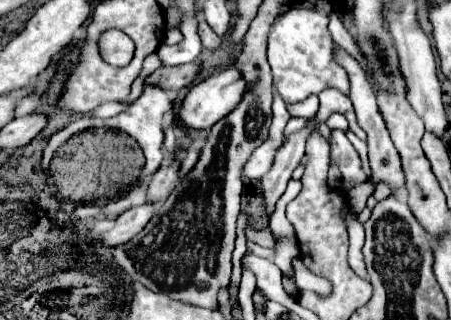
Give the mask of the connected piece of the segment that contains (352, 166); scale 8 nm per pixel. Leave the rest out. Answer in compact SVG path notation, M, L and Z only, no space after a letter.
M341 129L331 131L331 165L339 167L343 183L349 187L367 181L367 175L361 169L359 155Z

